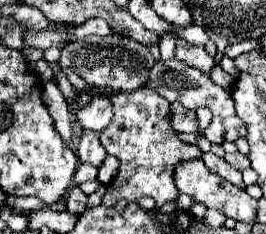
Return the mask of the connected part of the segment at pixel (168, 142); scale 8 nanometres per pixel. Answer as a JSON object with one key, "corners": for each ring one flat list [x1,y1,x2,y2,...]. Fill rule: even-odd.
{"corners":[[143,87,135,91,119,91,109,99,113,103,113,121,101,131,99,141,109,155,119,159,119,173,107,185,103,205,115,207,119,199,137,201,141,197,155,199,157,207,167,201,175,201,179,197,173,181,175,167,187,159,201,159,201,149,179,139,171,127,171,103,163,101,163,97,159,97,153,89]]}

